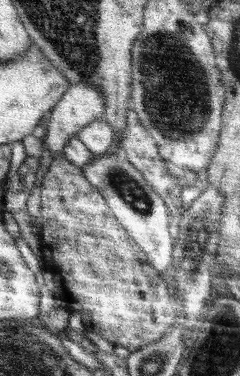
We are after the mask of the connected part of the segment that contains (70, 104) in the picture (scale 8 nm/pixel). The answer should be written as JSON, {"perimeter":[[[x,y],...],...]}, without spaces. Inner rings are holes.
{"perimeter":[[[90,83],[70,84],[61,100],[48,112],[46,145],[52,160],[63,154],[71,138],[86,125],[103,118],[106,100],[97,87],[100,86]]]}

